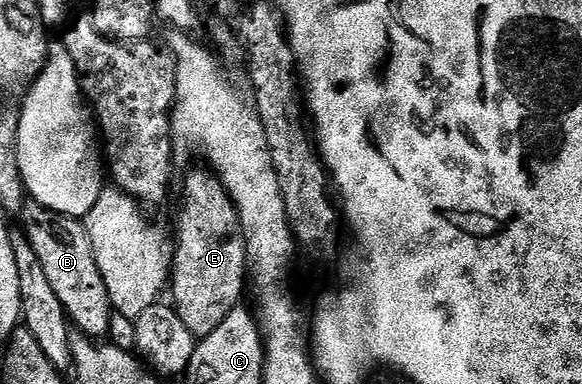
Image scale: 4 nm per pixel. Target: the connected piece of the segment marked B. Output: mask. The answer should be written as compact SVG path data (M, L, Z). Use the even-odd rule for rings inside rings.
M32 200L26 201L21 209L19 221L31 248L35 248L35 256L39 256L39 261L43 263L43 273L47 275L55 296L59 296L59 304L63 304L70 323L87 338L104 339L115 311L109 302L107 284L95 260L86 223L68 218L65 214L56 214L54 210Z

